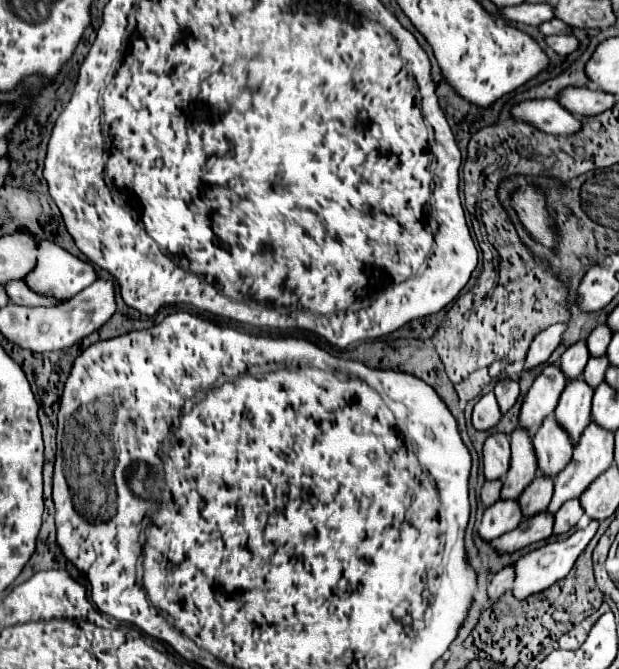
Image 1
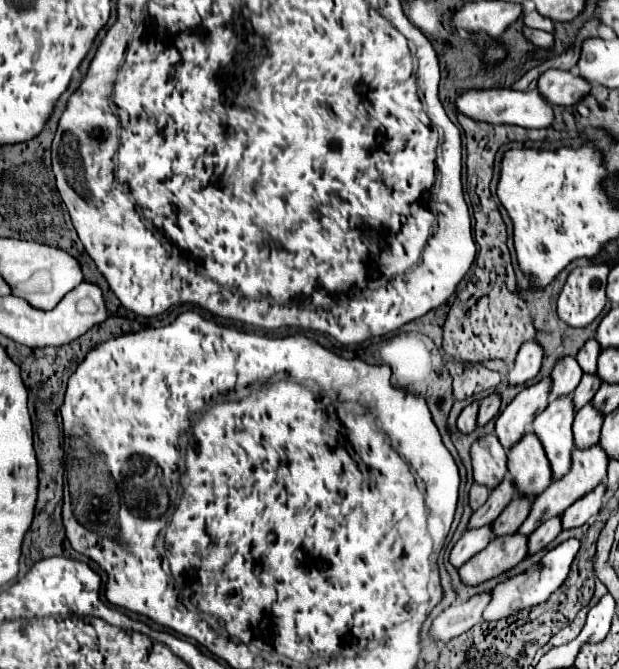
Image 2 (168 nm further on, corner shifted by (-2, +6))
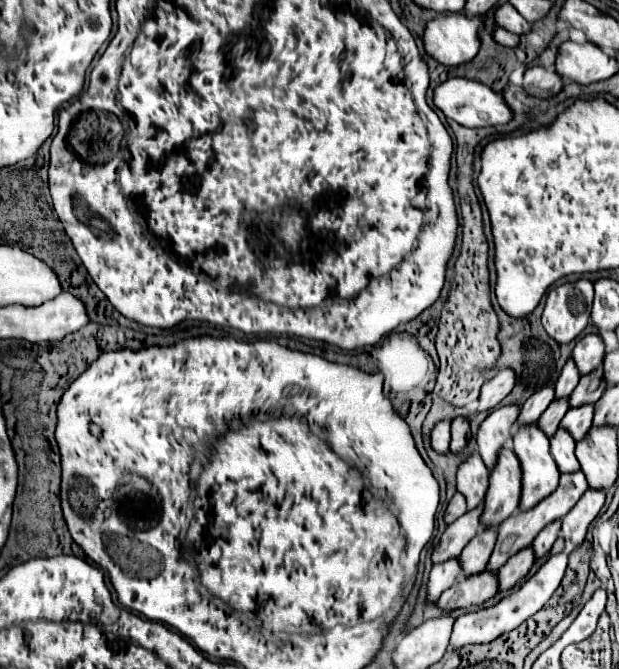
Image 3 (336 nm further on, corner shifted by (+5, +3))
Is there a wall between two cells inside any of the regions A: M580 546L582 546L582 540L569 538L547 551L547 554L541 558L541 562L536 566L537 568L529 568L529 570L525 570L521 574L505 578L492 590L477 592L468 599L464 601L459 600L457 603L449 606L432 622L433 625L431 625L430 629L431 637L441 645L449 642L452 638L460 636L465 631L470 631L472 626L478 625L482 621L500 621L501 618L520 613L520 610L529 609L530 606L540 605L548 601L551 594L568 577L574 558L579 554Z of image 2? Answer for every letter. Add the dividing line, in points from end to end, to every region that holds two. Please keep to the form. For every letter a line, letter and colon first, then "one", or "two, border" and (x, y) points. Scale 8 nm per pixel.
A: two, border (492, 590), (489, 602), (481, 613), (482, 620)

